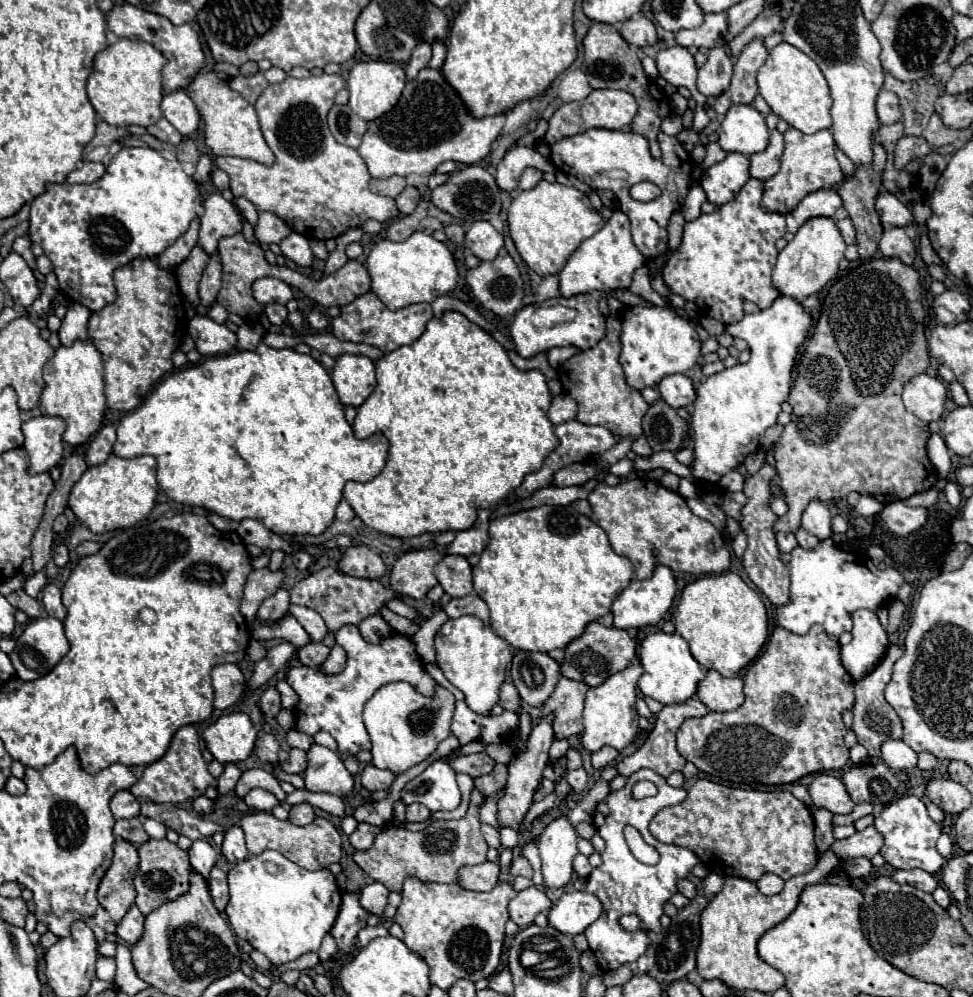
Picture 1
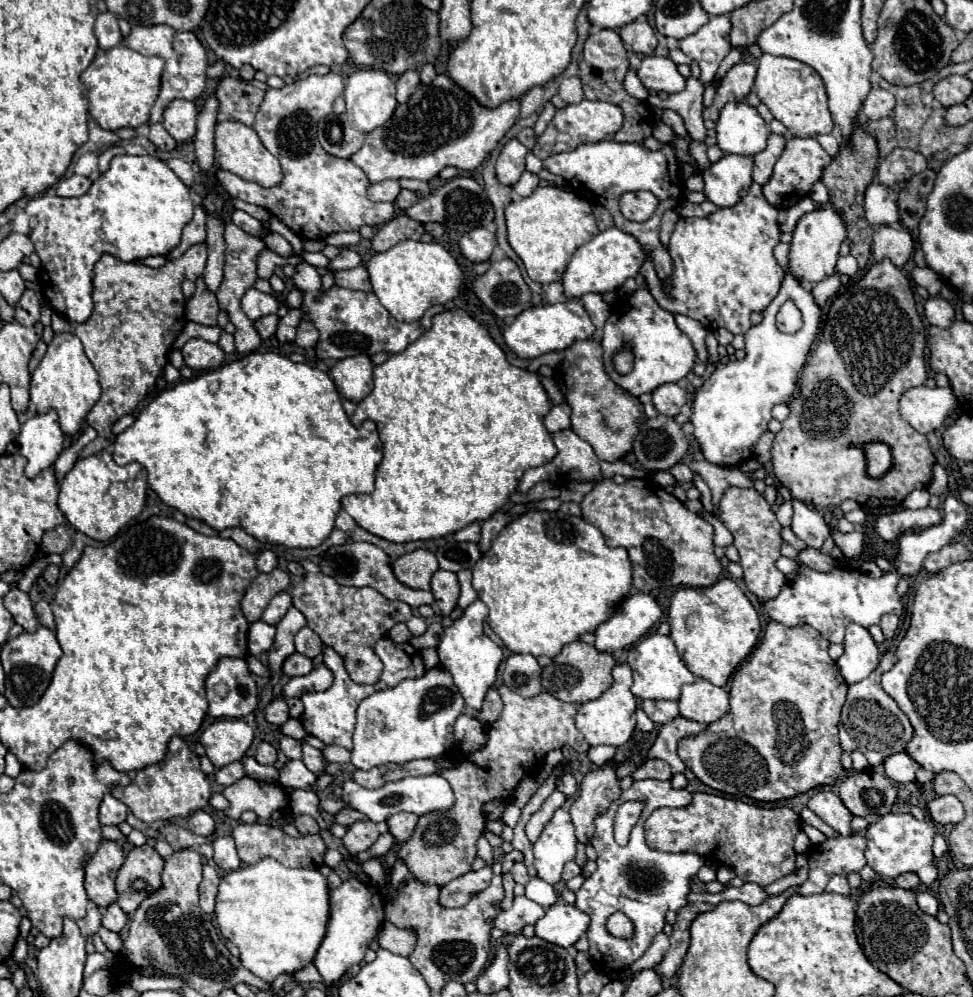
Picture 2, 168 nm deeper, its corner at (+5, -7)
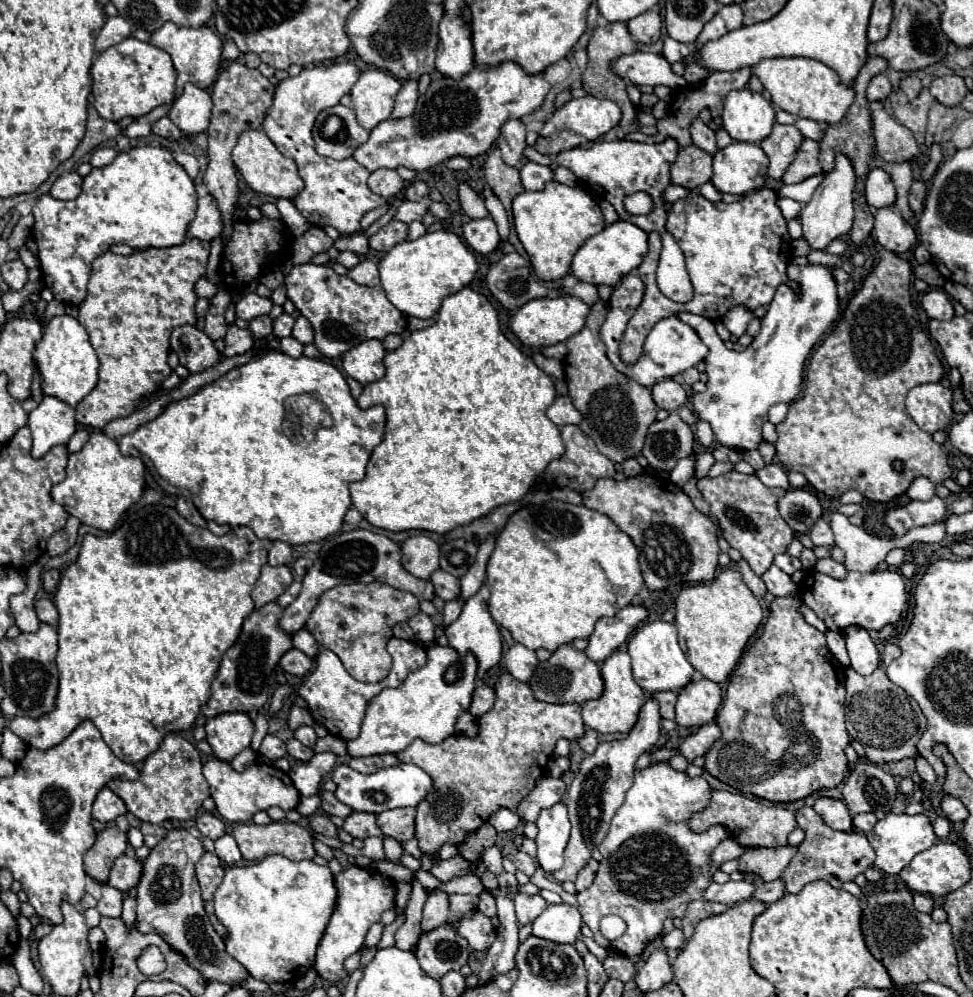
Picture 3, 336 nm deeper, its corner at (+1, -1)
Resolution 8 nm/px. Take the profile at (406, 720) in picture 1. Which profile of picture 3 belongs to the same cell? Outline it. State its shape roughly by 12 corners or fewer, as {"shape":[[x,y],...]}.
{"shape":[[450,646],[368,702],[348,754],[440,744],[472,704],[476,658]]}

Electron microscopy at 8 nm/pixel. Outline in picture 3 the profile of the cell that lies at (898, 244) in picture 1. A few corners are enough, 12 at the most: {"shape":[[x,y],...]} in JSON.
{"shape":[[894,208],[876,212],[878,244],[894,254],[910,250],[914,228]]}

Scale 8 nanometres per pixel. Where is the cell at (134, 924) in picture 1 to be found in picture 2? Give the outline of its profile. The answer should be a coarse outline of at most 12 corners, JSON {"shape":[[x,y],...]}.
{"shape":[[118,904],[104,908],[102,926],[120,932],[128,918]]}

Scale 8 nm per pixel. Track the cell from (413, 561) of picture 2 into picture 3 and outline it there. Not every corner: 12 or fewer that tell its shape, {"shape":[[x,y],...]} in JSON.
{"shape":[[428,536],[402,544],[402,566],[420,580],[440,568]]}

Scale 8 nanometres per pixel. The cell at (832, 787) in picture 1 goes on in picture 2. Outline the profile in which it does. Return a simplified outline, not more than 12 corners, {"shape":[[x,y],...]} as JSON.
{"shape":[[818,792],[808,808],[840,836],[852,836],[852,814],[834,792]]}

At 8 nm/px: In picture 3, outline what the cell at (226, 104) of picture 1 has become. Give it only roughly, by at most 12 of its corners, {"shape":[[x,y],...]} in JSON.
{"shape":[[244,130],[232,162],[252,190],[290,200],[296,164],[264,130]]}

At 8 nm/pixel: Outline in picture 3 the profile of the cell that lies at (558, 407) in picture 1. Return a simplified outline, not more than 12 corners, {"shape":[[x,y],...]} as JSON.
{"shape":[[558,396],[546,414],[558,428],[580,424],[582,414],[568,396]]}

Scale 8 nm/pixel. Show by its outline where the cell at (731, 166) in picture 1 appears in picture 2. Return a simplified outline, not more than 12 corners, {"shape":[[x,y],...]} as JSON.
{"shape":[[722,156],[702,172],[706,198],[736,204],[752,184],[752,156]]}

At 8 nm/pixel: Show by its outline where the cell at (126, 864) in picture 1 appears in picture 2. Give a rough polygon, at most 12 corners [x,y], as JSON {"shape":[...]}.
{"shape":[[102,840],[84,866],[84,886],[96,906],[116,902],[114,878],[122,846]]}

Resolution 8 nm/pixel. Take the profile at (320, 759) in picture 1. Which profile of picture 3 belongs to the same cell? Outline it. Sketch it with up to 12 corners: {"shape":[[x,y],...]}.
{"shape":[[302,726],[294,736],[304,746],[316,744],[316,734],[310,726]]}

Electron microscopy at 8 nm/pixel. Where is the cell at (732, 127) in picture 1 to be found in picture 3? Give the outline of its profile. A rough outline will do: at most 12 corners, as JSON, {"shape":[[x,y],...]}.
{"shape":[[732,90],[724,130],[736,142],[762,142],[774,108],[762,94]]}

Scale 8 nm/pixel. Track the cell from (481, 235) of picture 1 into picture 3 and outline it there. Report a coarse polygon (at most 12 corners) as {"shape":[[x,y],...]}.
{"shape":[[492,218],[464,224],[464,238],[478,254],[500,246]]}

